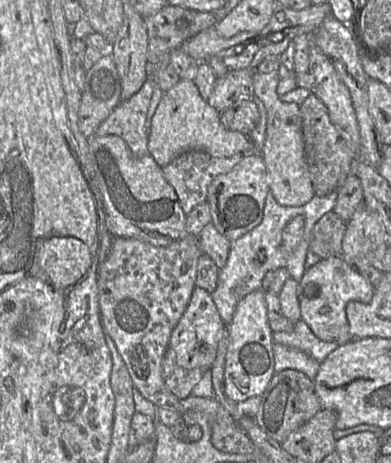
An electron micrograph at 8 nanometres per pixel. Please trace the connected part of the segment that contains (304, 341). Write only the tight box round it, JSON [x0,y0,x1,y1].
[273,319,339,364]

